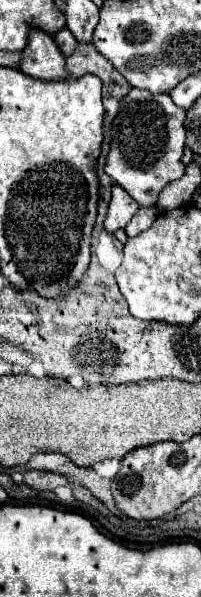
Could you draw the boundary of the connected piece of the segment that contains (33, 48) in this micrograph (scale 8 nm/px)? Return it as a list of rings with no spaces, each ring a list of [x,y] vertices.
[[[30,27],[30,39],[22,51],[20,69],[26,75],[42,79],[42,81],[70,77],[64,65],[64,55],[56,47],[54,37],[44,33],[44,29],[38,29],[38,27]]]

